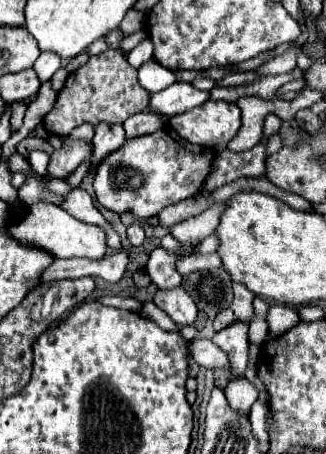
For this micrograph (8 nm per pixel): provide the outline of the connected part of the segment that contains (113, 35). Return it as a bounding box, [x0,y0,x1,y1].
[104,28,124,50]

